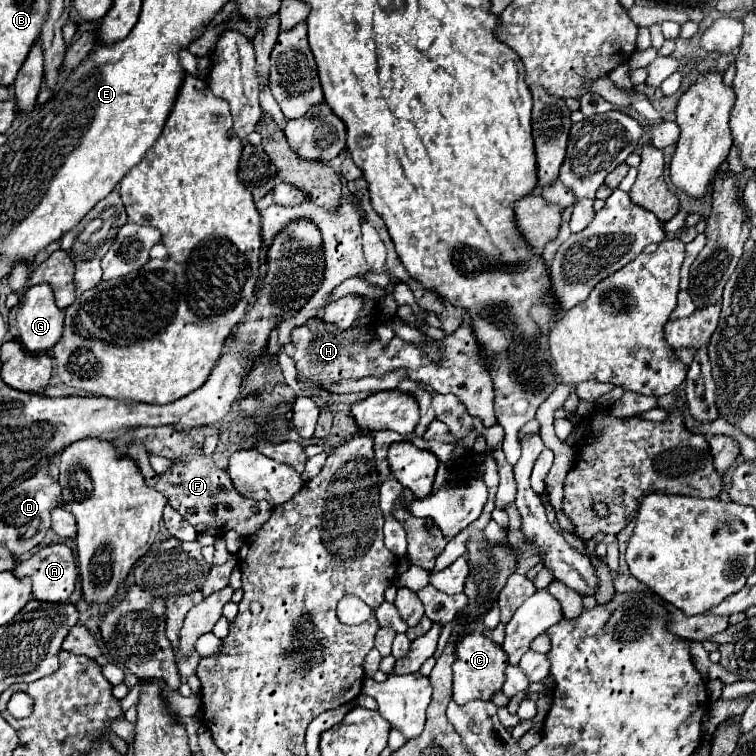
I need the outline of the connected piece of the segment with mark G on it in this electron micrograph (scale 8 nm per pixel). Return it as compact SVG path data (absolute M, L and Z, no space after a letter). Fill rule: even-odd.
M48 284L30 286L20 302L10 310L8 326L12 336L28 350L28 352L48 352L56 346L64 332L64 312L54 304L54 292Z

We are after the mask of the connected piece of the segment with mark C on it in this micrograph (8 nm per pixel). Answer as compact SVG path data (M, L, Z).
M470 632L460 638L456 644L456 658L458 662L454 664L454 702L456 704L466 704L472 700L492 700L496 692L502 690L502 684L506 680L504 670L508 666L508 656L490 638L482 636L480 632Z

